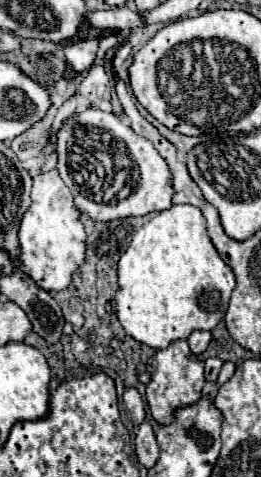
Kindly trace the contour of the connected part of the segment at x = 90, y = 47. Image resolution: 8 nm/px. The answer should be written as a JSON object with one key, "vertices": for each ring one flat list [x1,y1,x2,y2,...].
{"vertices":[[84,39,84,41,76,41,72,45,66,47,66,61,78,71,88,71,94,65,96,59,96,51,98,51,98,39]]}

